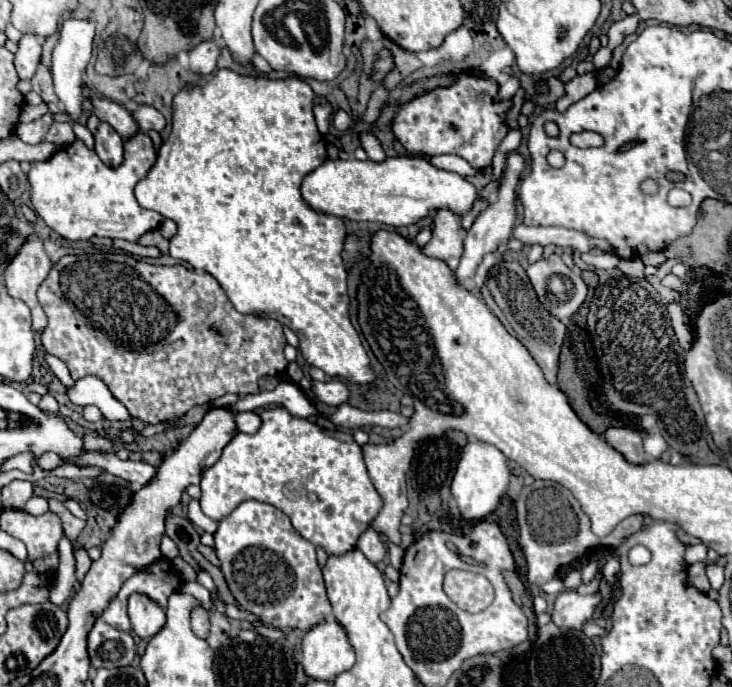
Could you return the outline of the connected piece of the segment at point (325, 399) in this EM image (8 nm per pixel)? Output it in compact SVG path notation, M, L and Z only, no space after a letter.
M327 380L327 382L313 382L313 394L317 400L329 406L339 406L349 398L349 388L341 380Z

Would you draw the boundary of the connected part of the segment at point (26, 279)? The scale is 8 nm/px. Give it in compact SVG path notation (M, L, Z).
M31 234L3 276L7 294L11 294L11 298L19 298L31 308L35 332L41 332L47 326L47 316L37 300L37 288L47 278L51 266L53 264L45 254L43 244L35 234Z

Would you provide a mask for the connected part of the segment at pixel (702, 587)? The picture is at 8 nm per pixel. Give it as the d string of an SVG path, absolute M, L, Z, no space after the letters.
M699 562L699 564L693 564L687 568L687 584L697 588L699 592L707 594L709 592L709 580L705 576L705 564Z

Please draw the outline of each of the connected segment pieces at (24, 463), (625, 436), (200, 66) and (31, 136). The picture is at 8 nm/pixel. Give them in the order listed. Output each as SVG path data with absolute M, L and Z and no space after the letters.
M17 454L15 458L9 458L7 462L5 462L5 466L3 466L3 470L7 472L7 470L13 470L13 468L17 468L17 470L23 470L23 472L27 472L27 474L31 474L31 462L33 462L33 454Z
M609 428L605 432L605 440L611 448L615 448L627 462L631 464L647 464L647 454L643 450L643 442L639 432L629 430L629 428Z
M213 40L201 42L199 46L195 46L189 52L189 70L193 74L199 74L199 76L211 74L217 66L217 56L219 56L219 50L215 48Z
M43 114L41 118L37 118L33 122L19 124L17 130L15 130L15 134L23 142L27 142L27 144L39 144L45 138L45 134L47 134L47 130L49 130L51 124L53 124L53 116L51 114Z

